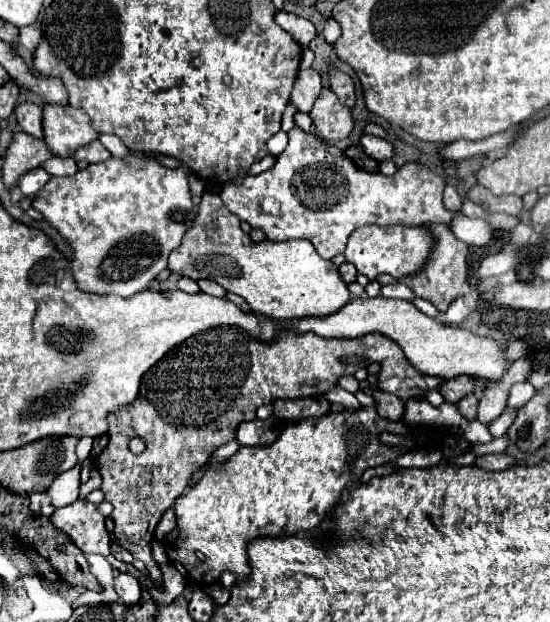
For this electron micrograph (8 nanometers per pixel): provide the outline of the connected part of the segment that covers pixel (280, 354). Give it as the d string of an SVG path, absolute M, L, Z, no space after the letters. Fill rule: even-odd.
M219 326L219 328L211 328L211 330L207 330L207 332L201 332L201 334L193 336L193 338L189 338L189 340L185 340L183 344L175 346L171 352L167 352L167 354L143 376L141 388L139 388L139 396L131 402L131 406L125 406L123 410L117 410L117 412L109 414L109 444L107 444L105 450L97 456L97 462L95 462L95 466L97 466L97 470L99 470L101 478L103 478L101 490L105 492L105 500L109 500L109 502L115 506L115 510L113 510L115 530L113 530L113 532L115 532L115 536L117 536L117 542L119 542L123 548L127 548L137 560L141 560L141 562L145 564L151 582L153 582L159 590L163 588L163 580L161 580L161 570L159 570L155 558L153 558L153 554L151 554L153 532L155 532L157 522L159 522L161 516L165 514L165 510L169 510L169 508L175 504L177 496L181 496L181 494L187 490L187 486L191 484L191 476L193 476L195 472L199 472L201 468L205 468L205 464L209 462L211 454L213 454L219 446L223 446L223 444L227 444L229 440L235 438L237 426L239 426L241 422L255 418L255 410L257 410L261 404L271 404L273 400L279 400L279 398L307 398L307 396L313 396L313 398L315 398L315 396L323 396L329 388L337 386L337 380L339 380L341 376L345 376L345 374L351 372L351 360L355 360L355 358L361 358L361 360L367 360L367 362L379 362L379 364L383 366L383 392L391 392L391 394L395 394L397 398L401 398L403 402L407 402L409 398L423 398L425 392L439 388L439 384L443 382L443 378L425 376L425 374L421 374L419 370L415 370L415 368L411 366L411 362L405 360L405 354L403 354L403 350L399 348L399 344L395 344L391 338L381 336L381 334L367 334L367 336L355 338L355 340L329 340L329 338L321 338L321 336L311 334L311 332L301 334L301 336L291 334L291 332L283 332L283 334L279 334L279 338L277 338L273 344L263 344L263 342L255 340L253 336L249 336L245 330L241 330L241 328L237 328L237 326ZM133 436L141 436L141 438L145 440L145 444L147 444L147 450L145 450L143 454L139 454L139 456L135 456L135 454L129 452L129 440L131 440Z

